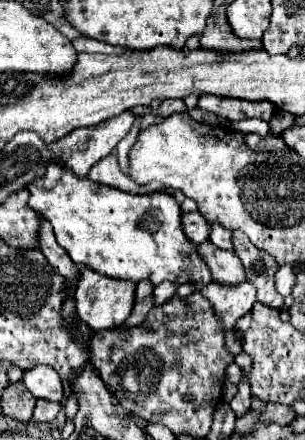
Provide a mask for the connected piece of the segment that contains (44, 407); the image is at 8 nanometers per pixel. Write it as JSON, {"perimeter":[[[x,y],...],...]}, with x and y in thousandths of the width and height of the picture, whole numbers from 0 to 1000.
{"perimeter":[[[125,907],[118,925],[111,925],[111,957],[125,957],[125,961],[164,961],[164,957],[184,952],[190,934],[197,934],[197,916],[164,916],[164,911]]]}

